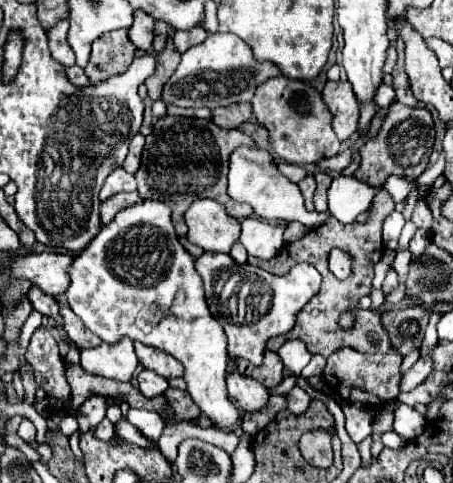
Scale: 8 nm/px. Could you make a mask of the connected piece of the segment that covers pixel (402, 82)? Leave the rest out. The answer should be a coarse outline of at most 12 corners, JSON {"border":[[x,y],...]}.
{"border":[[397,37],[399,59],[393,71],[397,101],[415,107],[405,65],[405,43]]}

